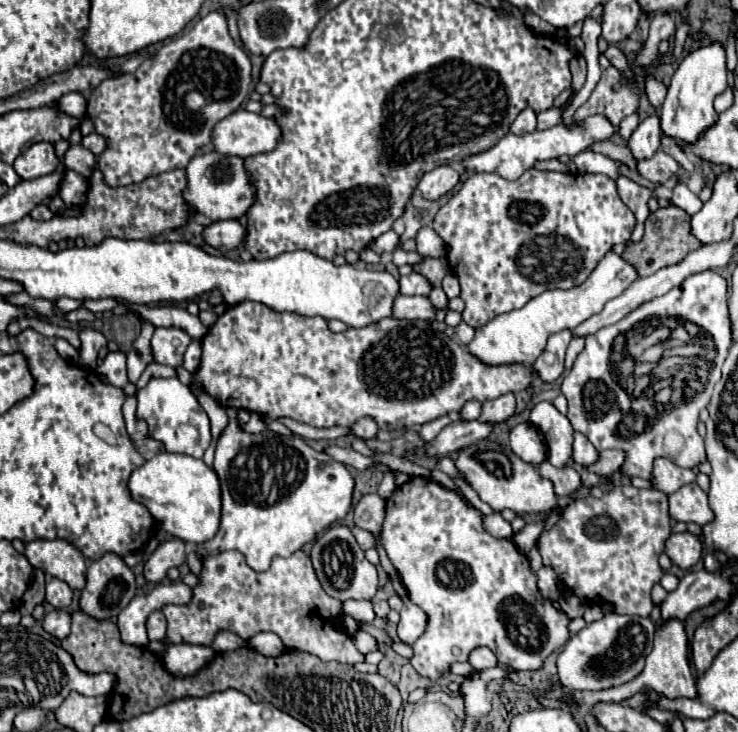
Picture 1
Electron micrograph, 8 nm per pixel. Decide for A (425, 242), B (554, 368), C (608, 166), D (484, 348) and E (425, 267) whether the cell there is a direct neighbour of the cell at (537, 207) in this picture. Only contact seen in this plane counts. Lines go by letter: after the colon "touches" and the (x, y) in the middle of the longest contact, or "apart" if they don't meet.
A: touches (441, 238)
B: apart
C: touches (598, 173)
D: touches (546, 291)
E: touches (448, 263)

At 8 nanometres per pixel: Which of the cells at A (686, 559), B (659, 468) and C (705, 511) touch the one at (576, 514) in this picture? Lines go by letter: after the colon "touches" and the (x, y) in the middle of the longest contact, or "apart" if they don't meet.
A: touches (665, 542)
B: touches (660, 491)
C: touches (668, 509)

